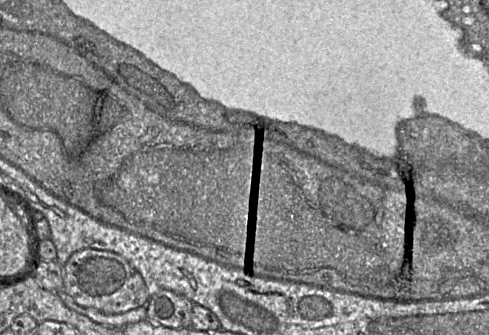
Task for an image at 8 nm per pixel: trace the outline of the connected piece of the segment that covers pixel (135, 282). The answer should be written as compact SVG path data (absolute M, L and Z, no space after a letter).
M84 248L63 265L64 293L75 303L106 313L124 313L146 304L149 289L141 276L122 256L106 250Z

